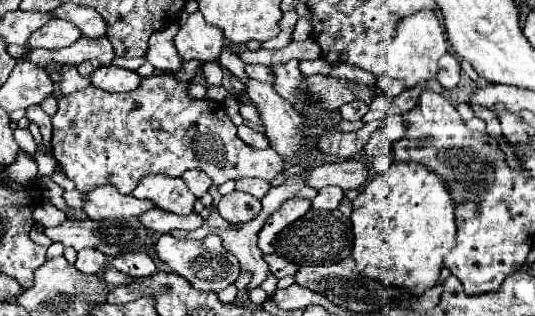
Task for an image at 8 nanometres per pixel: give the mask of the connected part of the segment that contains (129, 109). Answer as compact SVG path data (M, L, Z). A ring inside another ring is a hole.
M158 72L144 78L136 90L124 94L110 94L102 88L88 86L86 90L62 96L58 100L58 110L52 116L52 154L80 192L90 192L102 184L110 184L122 194L132 194L132 188L136 188L140 178L148 174L182 176L190 168L204 170L218 186L226 180L238 180L244 176L264 178L270 182L286 170L282 156L272 148L258 150L238 138L236 126L224 112L222 102L194 100L188 96L188 86L190 82L178 80L170 72Z

